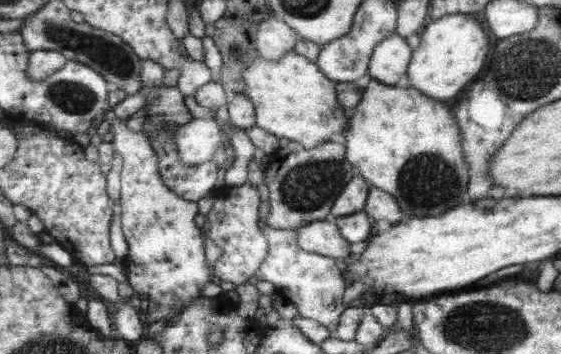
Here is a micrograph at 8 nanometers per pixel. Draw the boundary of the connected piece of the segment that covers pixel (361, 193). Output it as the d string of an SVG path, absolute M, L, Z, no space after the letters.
M361 175L354 176L339 194L329 213L329 218L349 215L364 209L370 184Z

